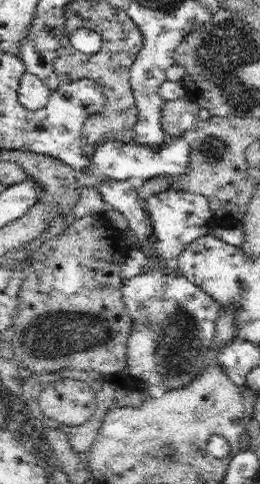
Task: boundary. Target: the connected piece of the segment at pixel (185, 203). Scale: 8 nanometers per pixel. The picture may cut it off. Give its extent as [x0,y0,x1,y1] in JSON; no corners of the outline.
[143,189,213,263]

